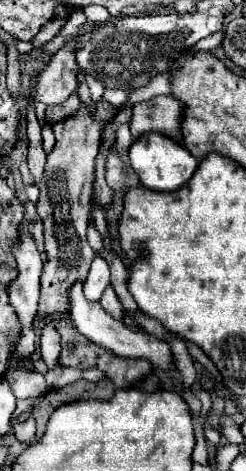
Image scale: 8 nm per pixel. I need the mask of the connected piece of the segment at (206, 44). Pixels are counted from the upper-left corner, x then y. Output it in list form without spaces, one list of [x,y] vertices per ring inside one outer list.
[[[216,32],[216,34],[212,34],[212,36],[200,40],[198,44],[194,44],[190,50],[192,50],[192,52],[196,52],[196,50],[198,50],[198,52],[202,52],[202,50],[214,50],[214,48],[220,46],[222,36],[224,36],[224,32]]]

